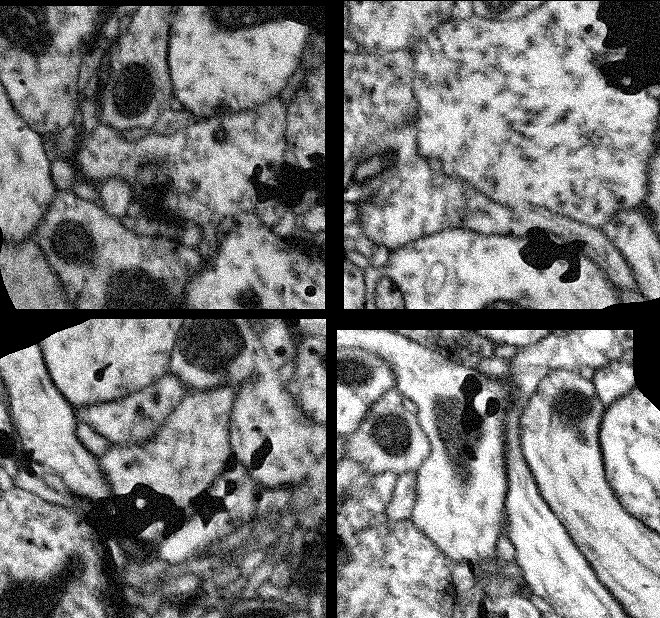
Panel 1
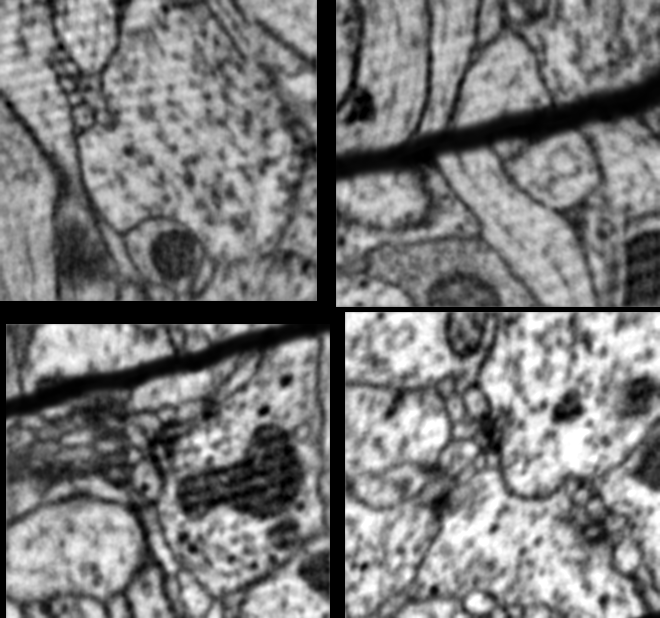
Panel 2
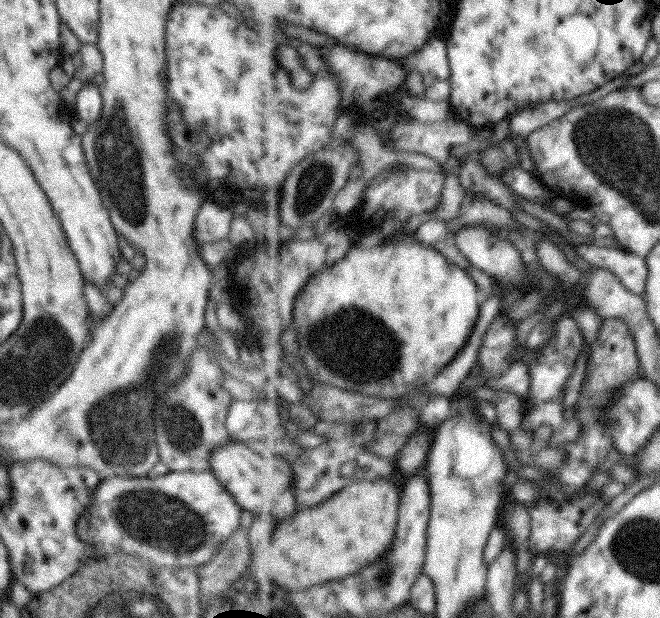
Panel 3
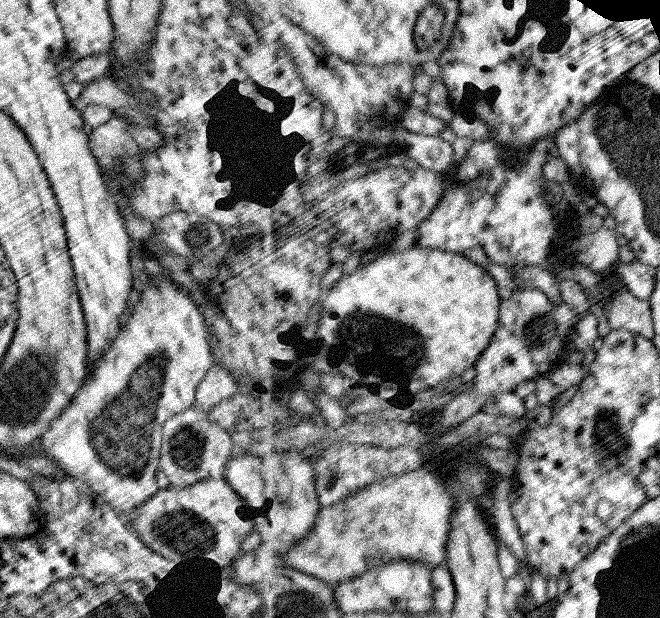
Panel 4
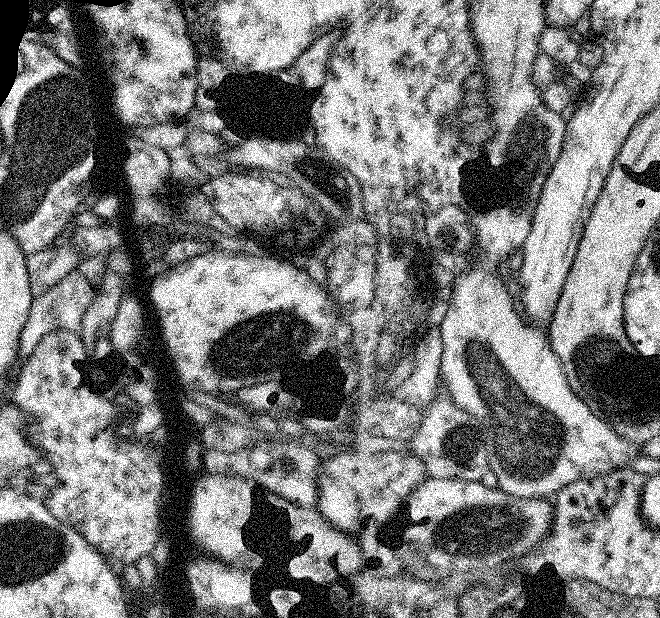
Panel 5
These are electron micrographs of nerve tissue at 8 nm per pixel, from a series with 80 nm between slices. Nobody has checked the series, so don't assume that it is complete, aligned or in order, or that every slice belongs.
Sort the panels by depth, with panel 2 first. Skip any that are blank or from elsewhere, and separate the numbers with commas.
2, 1, 4, 5, 3

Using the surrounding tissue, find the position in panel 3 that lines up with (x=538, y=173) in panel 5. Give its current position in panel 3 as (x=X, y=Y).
(x=109, y=180)

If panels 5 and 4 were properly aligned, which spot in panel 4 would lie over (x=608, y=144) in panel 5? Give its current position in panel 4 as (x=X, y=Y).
(x=42, y=148)

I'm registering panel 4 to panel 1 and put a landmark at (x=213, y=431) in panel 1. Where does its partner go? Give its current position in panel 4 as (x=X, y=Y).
(x=338, y=541)

